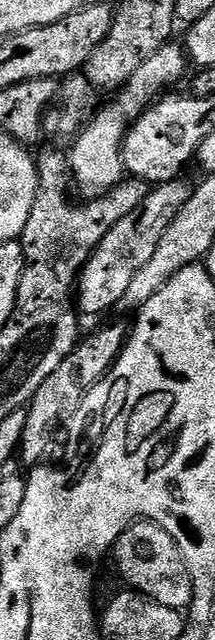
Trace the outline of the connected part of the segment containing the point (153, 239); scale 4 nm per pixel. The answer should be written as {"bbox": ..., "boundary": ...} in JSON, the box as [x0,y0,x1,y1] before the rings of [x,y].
{"bbox":[75,178,191,317],"boundary":[[[185,178],[156,185],[147,198],[143,198],[143,202],[139,202],[139,206],[135,206],[127,218],[123,218],[123,222],[115,222],[115,226],[111,226],[107,238],[103,238],[85,264],[84,271],[77,277],[75,304],[82,317],[101,316],[120,305],[123,294],[127,294],[127,286],[131,286],[131,282],[135,282],[135,274],[147,266],[163,234],[167,234],[167,226],[175,222],[175,214],[179,214],[179,210],[183,210],[188,202],[190,191],[191,184]]]}

